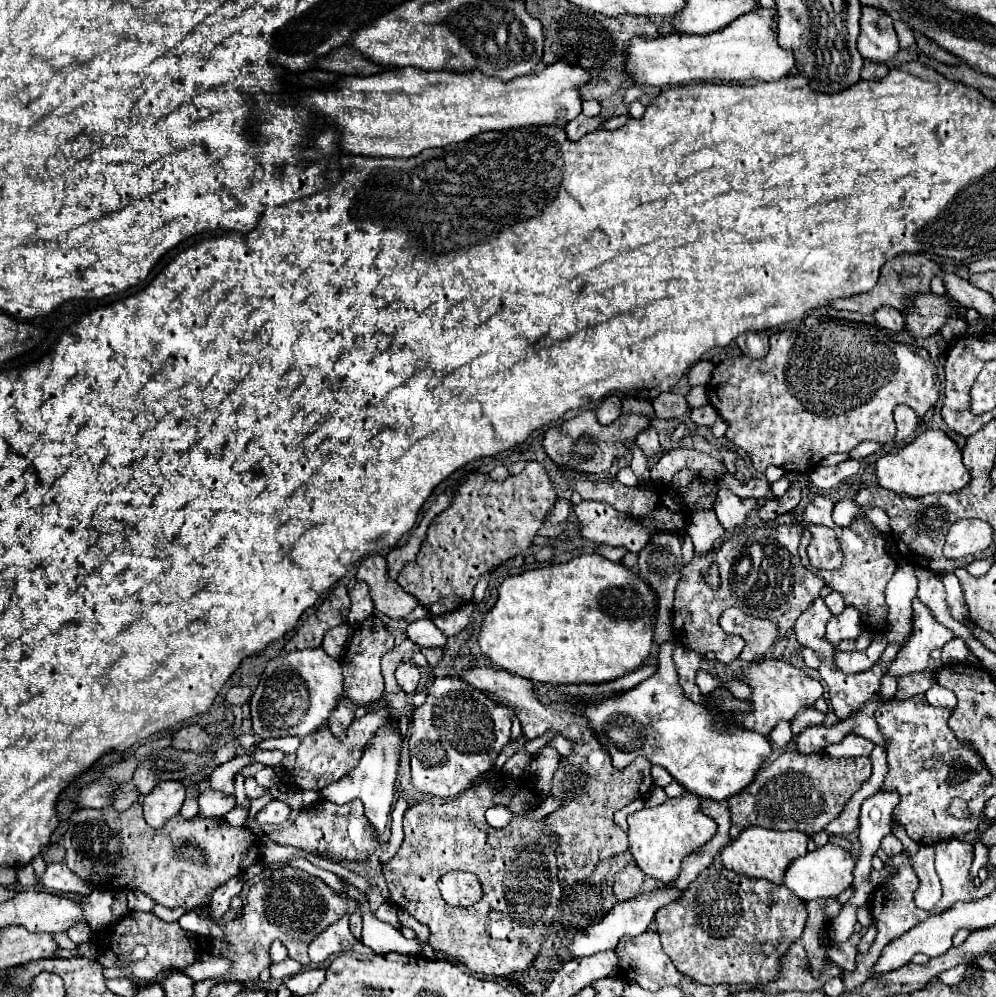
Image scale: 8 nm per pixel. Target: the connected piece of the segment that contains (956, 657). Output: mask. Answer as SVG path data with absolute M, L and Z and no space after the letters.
M952 638L952 640L946 642L944 648L942 648L942 662L944 662L944 664L966 662L968 656L970 656L970 648L968 648L966 640L962 640L962 638Z

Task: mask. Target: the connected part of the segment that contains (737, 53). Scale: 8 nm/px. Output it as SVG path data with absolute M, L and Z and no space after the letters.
M752 10L736 18L728 28L712 34L680 34L672 32L668 36L658 36L654 40L634 38L628 46L628 74L636 84L648 86L674 86L686 84L690 80L780 80L794 68L792 52L778 46L776 34L770 30L774 10Z

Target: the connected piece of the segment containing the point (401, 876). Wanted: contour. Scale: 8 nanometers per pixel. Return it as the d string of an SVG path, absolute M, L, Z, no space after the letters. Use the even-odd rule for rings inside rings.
M486 778L484 782L480 782L474 788L468 788L450 802L444 804L416 802L408 806L404 814L406 838L396 856L382 866L390 890L390 900L400 908L404 908L406 912L410 912L418 922L430 928L428 944L434 950L452 956L466 970L484 976L506 976L510 972L526 970L538 956L538 950L546 936L546 928L560 904L560 884L556 876L556 840L552 840L548 832L544 832L544 818L542 820L526 818L528 812L538 810L536 802L538 792L528 780L526 784L528 786L502 788L500 778L498 780ZM494 804L506 806L514 814L512 822L498 830L492 828L485 818L485 811ZM448 870L470 870L472 874L476 874L484 890L482 900L468 908L448 906L438 894L436 886L438 876L446 874Z

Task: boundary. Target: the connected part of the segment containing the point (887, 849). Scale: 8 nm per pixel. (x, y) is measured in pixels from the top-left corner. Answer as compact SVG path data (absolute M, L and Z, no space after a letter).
M886 836L886 838L882 840L882 846L880 846L880 848L884 850L884 854L886 854L886 856L896 856L896 854L904 852L902 842L900 842L896 836Z

